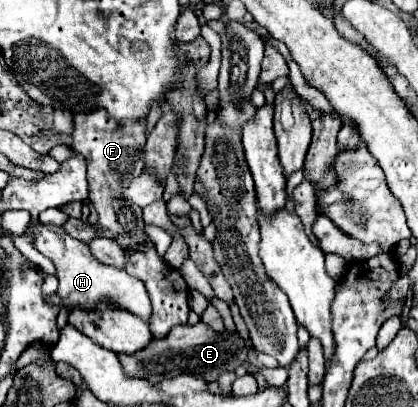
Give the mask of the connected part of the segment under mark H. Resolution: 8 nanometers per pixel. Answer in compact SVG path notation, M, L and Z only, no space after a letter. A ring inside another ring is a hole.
M36 225L36 239L34 239L34 247L46 255L54 267L56 267L56 275L58 275L58 297L61 301L61 310L57 316L57 327L61 330L68 320L68 307L82 307L82 309L98 309L100 305L112 305L114 309L126 309L130 313L134 313L136 317L140 317L142 321L148 321L152 311L150 311L150 299L148 293L142 285L142 281L138 281L136 277L130 277L124 269L112 267L112 265L104 265L100 261L96 261L86 243L72 239L68 233L64 233L62 227L56 225Z

